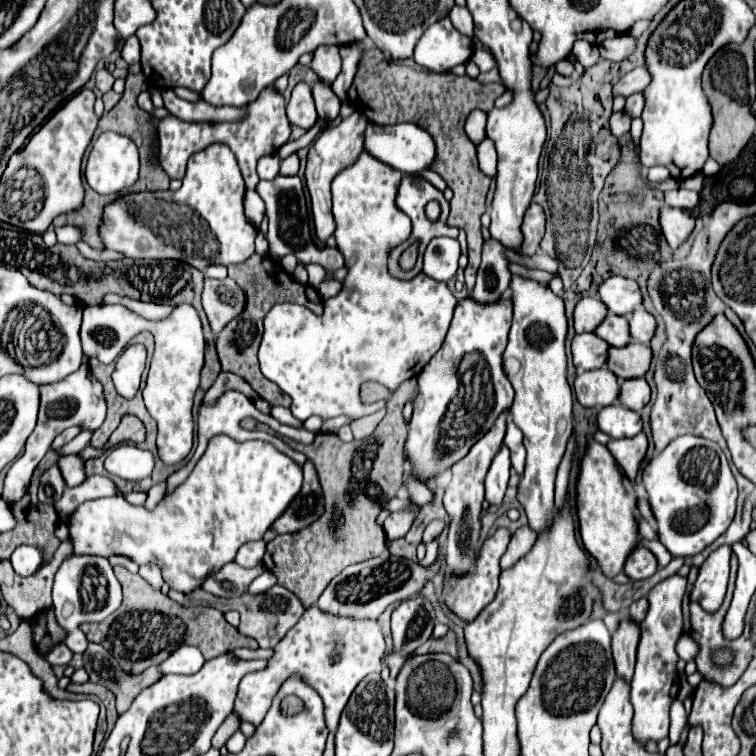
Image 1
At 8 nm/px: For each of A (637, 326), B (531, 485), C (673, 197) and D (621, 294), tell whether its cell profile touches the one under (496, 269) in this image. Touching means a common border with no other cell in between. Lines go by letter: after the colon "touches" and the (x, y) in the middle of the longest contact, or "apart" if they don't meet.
A: apart
B: touches (509, 285)
C: apart
D: apart

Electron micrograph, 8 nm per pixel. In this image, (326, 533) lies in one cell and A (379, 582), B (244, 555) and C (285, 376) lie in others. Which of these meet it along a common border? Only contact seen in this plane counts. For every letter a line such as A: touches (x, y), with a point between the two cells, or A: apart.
A: touches (343, 569)
B: touches (264, 554)
C: touches (399, 385)

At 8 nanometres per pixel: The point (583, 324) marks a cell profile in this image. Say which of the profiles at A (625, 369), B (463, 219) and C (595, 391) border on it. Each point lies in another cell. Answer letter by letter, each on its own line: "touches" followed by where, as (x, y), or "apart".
A: apart
B: apart
C: apart

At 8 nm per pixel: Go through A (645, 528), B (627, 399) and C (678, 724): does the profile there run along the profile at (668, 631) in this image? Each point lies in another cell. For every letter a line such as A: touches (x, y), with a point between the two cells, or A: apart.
A: apart
B: apart
C: touches (670, 717)

